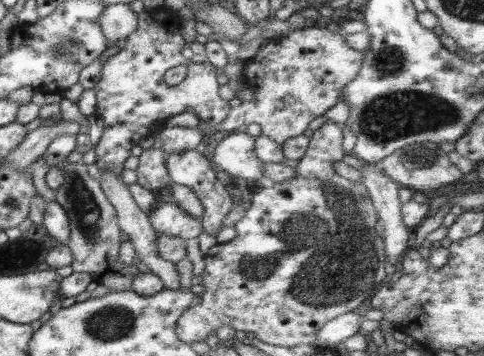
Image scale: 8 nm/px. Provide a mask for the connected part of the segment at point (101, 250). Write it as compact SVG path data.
M66 158L53 166L62 169L63 180L61 185L53 190L53 195L69 219L70 234L66 246L73 255L73 262L70 265L72 272L89 273L97 285L105 283L109 288L108 293L130 290L133 276L140 272L136 269L135 262L127 266L119 263L117 259L120 227L116 211L105 197L97 178L89 177L84 164L69 163Z

